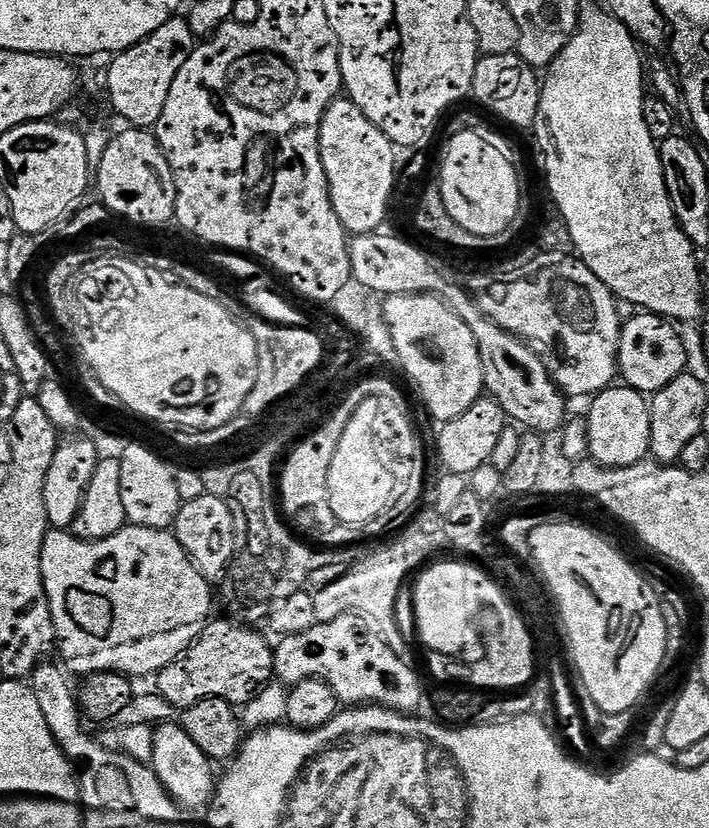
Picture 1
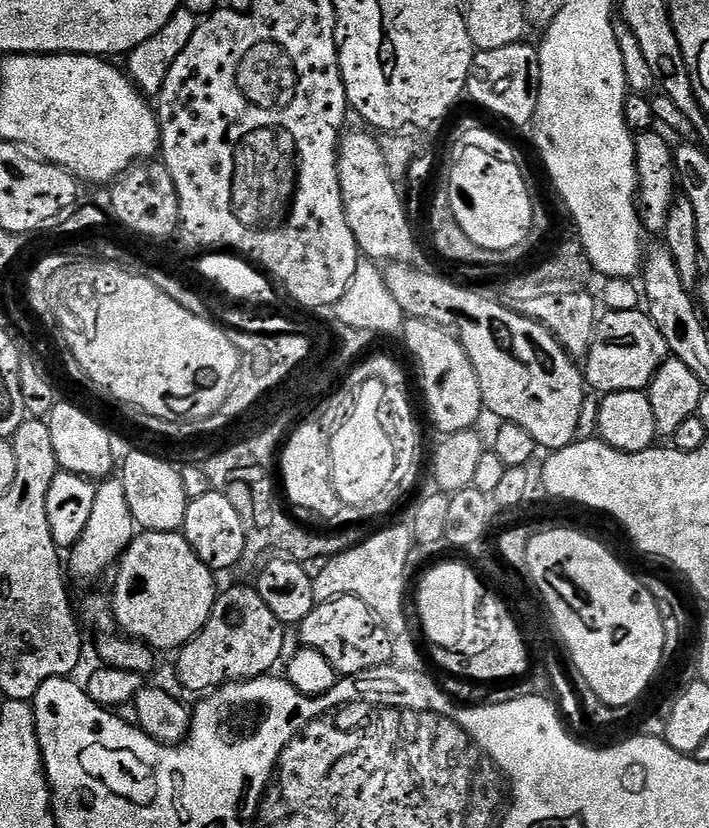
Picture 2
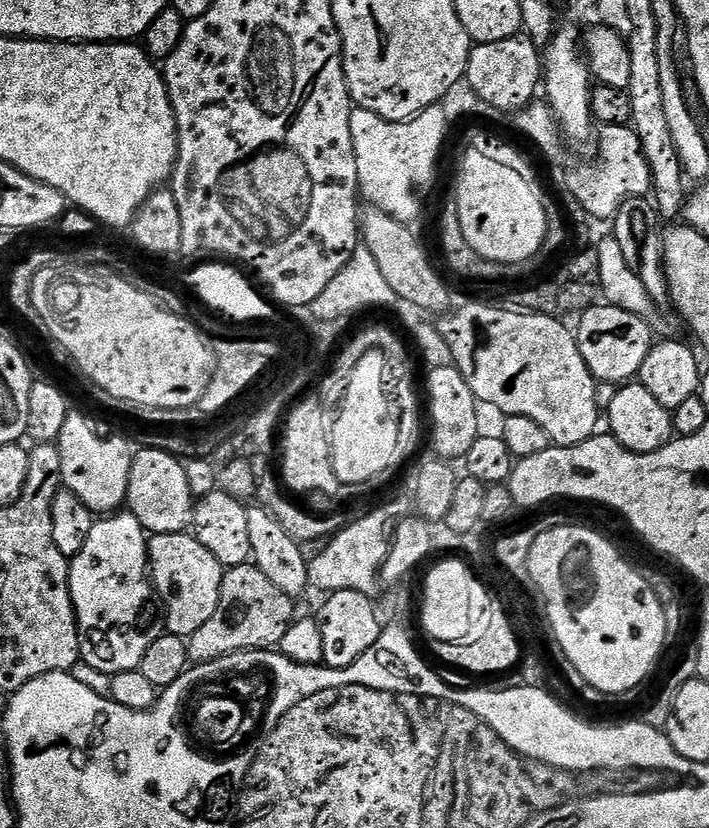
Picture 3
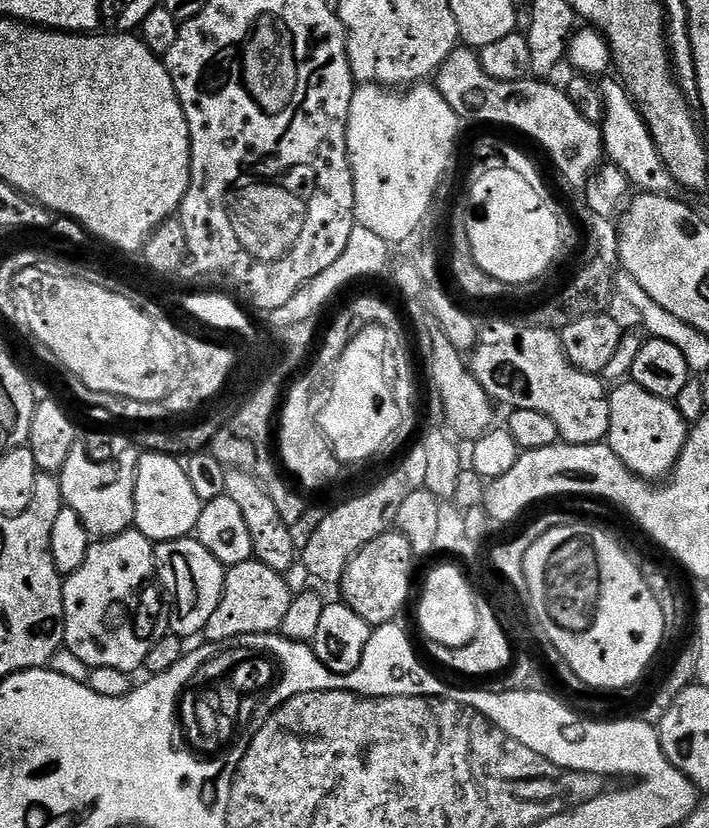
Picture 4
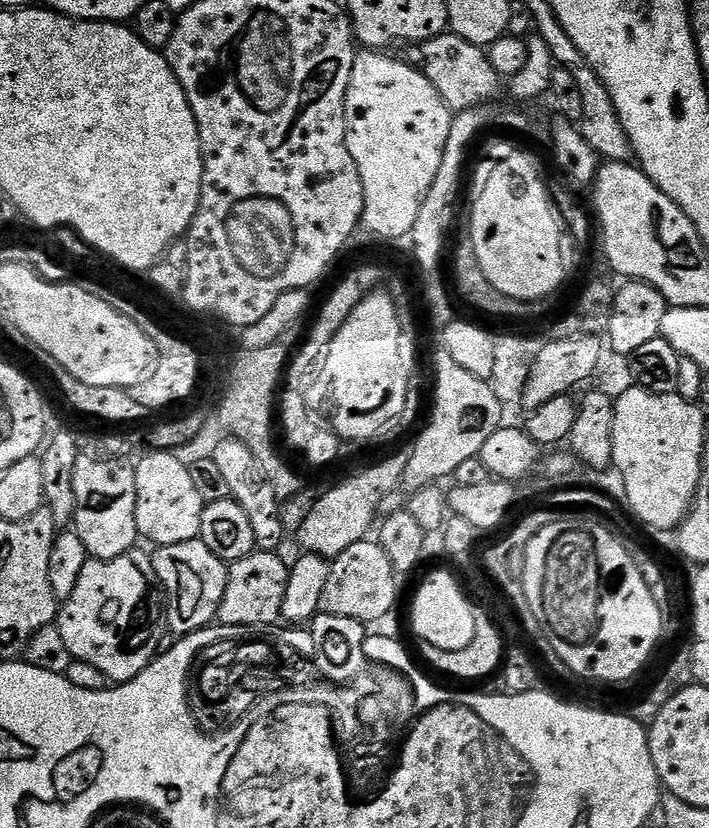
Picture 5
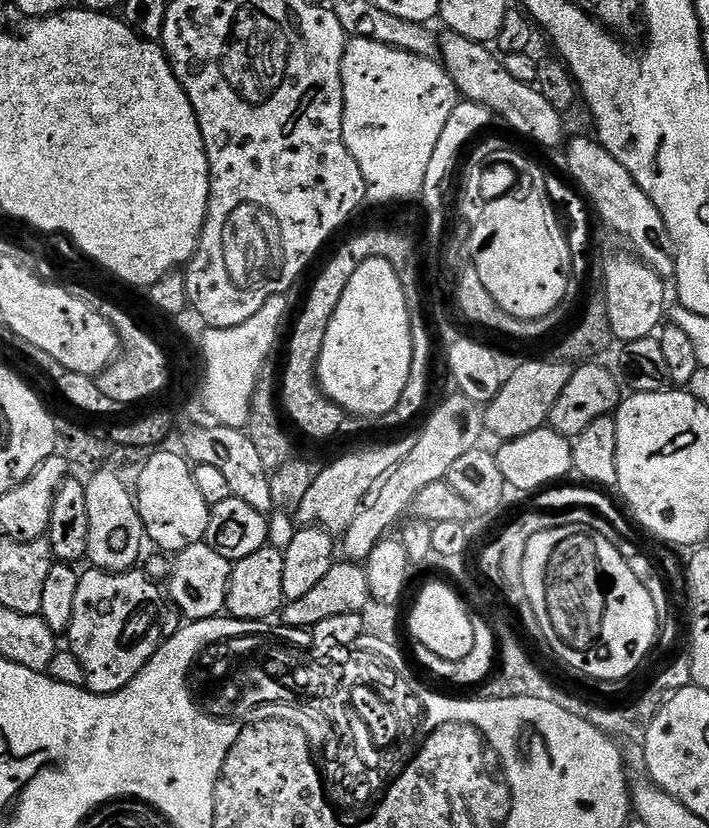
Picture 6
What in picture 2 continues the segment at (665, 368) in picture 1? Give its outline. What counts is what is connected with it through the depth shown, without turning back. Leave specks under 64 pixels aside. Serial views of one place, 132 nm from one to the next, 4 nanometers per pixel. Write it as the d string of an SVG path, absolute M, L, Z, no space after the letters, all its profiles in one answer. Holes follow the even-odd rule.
M608 310L597 319L582 371L587 387L593 393L642 392L651 384L652 376L669 356L666 338L662 338L647 311Z

